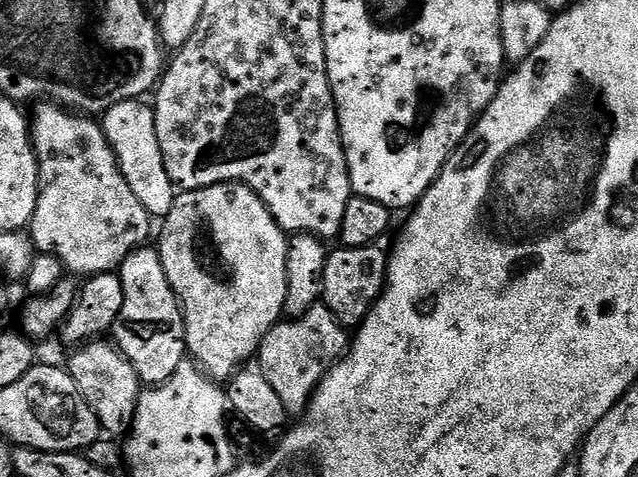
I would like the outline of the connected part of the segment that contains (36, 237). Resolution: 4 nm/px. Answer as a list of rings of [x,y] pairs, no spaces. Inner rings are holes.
[[[38,102],[33,108],[29,126],[38,159],[38,201],[28,235],[35,249],[60,258],[63,269],[75,277],[117,272],[135,248],[151,243],[148,210],[132,194],[97,119],[53,102]]]

